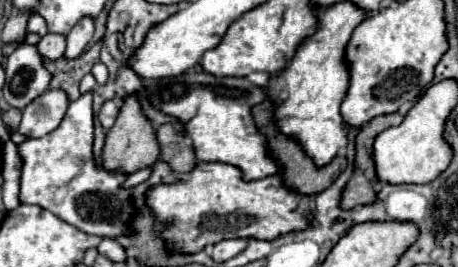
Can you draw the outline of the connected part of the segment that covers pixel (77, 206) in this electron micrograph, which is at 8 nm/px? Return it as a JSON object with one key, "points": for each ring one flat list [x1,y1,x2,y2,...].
{"points":[[92,91,68,105,66,117,52,133,28,139,18,145,24,159,20,179,20,201,52,211,58,219,76,229,98,237,128,237,132,235,132,219,136,209,132,205,132,191,122,187,128,175,120,171,106,171,94,161,94,113]]}

